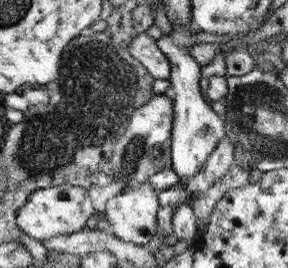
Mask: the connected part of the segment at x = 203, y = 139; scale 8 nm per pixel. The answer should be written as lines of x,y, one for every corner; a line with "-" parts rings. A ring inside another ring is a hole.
174,25
173,31
157,40
158,48
168,57
170,66
170,88
174,94
174,126
172,131
171,167
178,175
179,184
186,188
187,180
194,176
203,166
208,157
216,151
220,141
224,141
225,119
219,116
212,108
209,101
204,100
200,88
202,65
192,54
190,48
195,44
206,42
228,43
233,39
233,34
212,34
209,32
193,31
182,25

